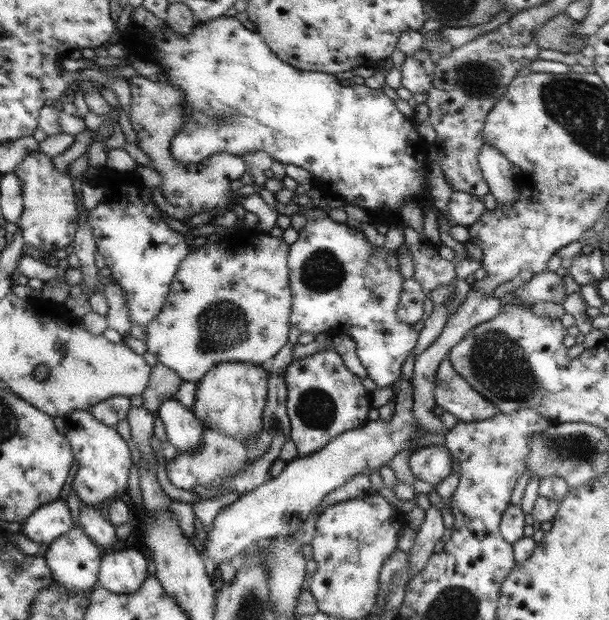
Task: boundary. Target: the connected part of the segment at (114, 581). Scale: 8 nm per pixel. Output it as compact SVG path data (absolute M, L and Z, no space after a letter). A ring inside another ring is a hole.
M119 550L102 557L98 582L113 594L133 594L148 577L146 552Z

